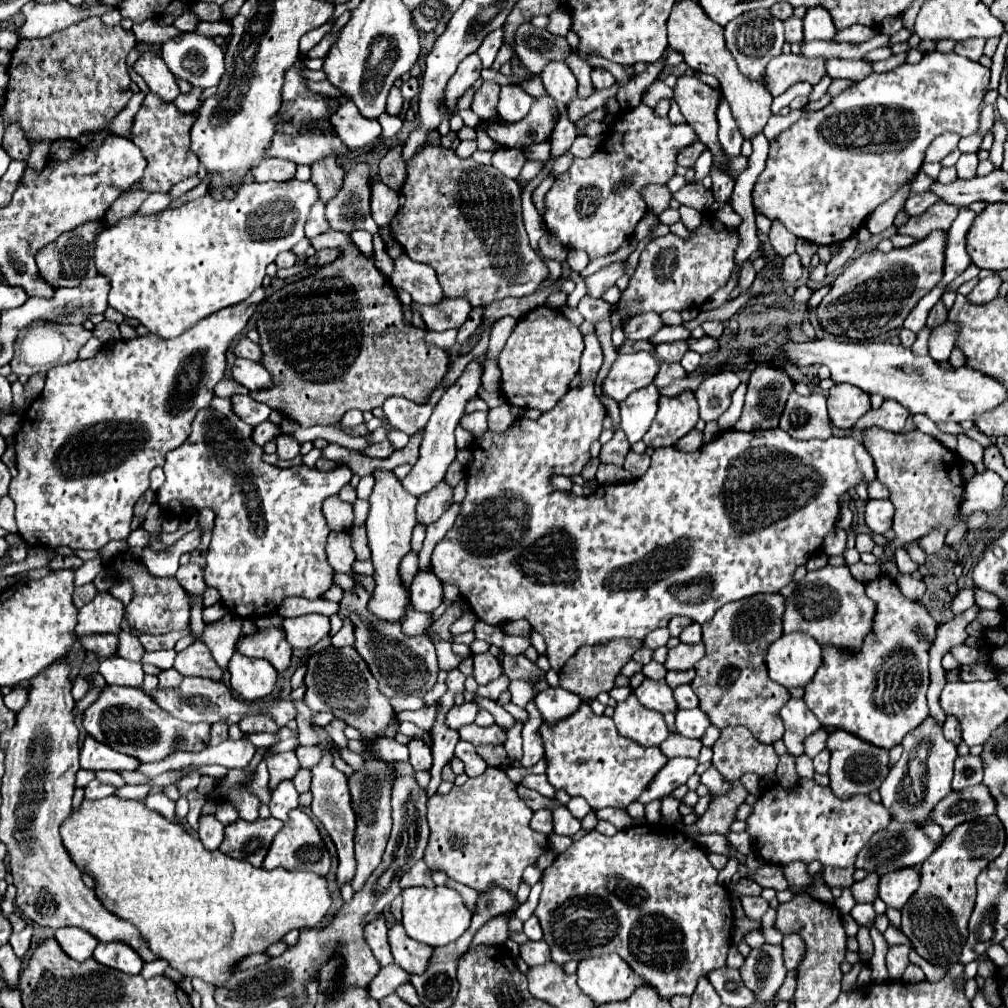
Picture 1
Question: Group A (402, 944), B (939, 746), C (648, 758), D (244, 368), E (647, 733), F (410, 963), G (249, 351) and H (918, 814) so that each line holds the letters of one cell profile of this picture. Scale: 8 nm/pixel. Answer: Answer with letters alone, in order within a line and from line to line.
A F
B H
C
D
E
G

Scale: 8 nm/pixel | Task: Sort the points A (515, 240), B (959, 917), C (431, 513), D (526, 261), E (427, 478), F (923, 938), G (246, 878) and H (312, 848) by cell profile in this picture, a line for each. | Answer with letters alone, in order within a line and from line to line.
A D
B F
C
E
G
H

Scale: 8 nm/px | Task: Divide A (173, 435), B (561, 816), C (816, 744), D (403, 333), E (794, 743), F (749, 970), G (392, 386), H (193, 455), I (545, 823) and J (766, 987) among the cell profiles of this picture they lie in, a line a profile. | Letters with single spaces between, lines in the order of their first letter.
A
B
C
D G
E
F J
H
I

